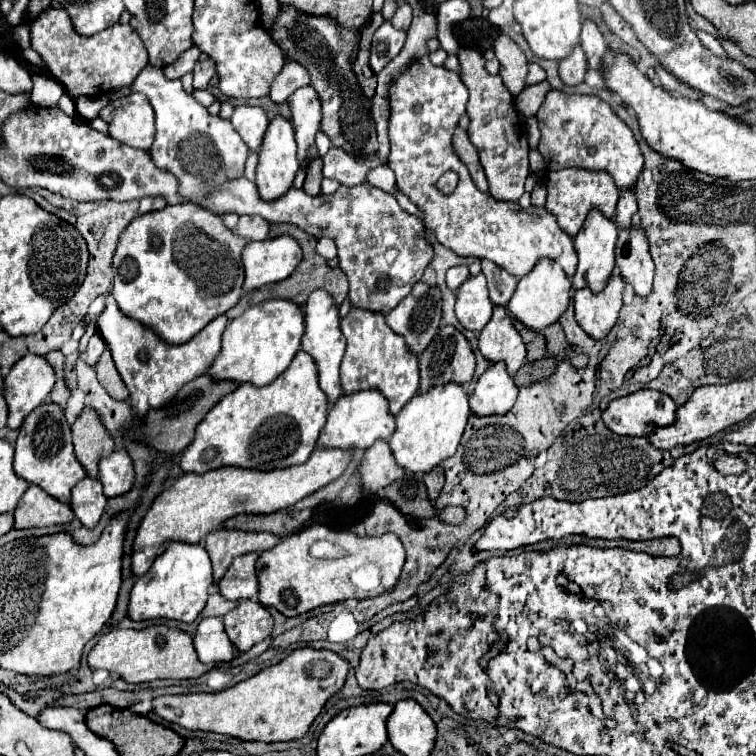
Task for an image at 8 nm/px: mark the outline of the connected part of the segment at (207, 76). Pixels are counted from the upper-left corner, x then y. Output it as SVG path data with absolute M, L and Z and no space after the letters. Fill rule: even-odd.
M207 60L207 62L199 62L195 68L193 68L193 88L207 88L209 86L209 80L217 74L217 66L213 60Z

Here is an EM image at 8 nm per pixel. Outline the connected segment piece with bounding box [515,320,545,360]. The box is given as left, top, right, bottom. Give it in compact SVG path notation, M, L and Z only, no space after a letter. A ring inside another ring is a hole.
M515 320L515 328L519 330L525 346L527 346L527 360L539 360L545 356L545 340L543 334L537 330L527 328L523 322Z

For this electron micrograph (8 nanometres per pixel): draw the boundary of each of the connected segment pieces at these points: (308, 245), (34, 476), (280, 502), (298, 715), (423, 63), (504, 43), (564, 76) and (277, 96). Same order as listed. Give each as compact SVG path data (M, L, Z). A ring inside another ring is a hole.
M271 224L271 234L269 234L269 236L275 238L275 236L281 236L281 234L293 236L293 238L299 242L299 246L303 248L303 260L301 260L301 264L293 270L293 274L291 274L289 278L285 278L285 280L281 280L281 282L275 282L275 284L269 284L269 286L263 286L263 288L257 288L257 290L253 290L253 292L243 294L241 300L237 302L237 306L235 306L233 310L227 312L229 320L233 320L233 318L237 318L239 314L243 314L245 308L249 308L249 306L253 306L253 304L259 304L259 302L265 302L265 300L271 300L271 298L285 298L285 300L291 300L291 302L303 306L303 304L307 302L307 296L309 296L315 288L325 288L325 290L333 296L333 300L335 300L337 306L345 300L347 290L349 290L345 272L339 270L339 266L337 266L337 268L331 268L331 266L327 264L327 260L315 252L317 238L313 238L311 234L303 232L301 228L297 228L297 226L293 226L293 224Z
M53 402L41 404L25 418L25 422L19 428L17 442L15 442L13 470L23 480L43 488L49 496L53 496L65 504L69 502L71 488L79 480L83 480L87 476L87 472L75 458L73 444L71 444L71 428L69 428L63 408L59 404L53 404Z
M315 448L307 462L299 466L289 466L285 470L237 470L237 466L227 466L221 470L211 470L209 474L181 474L175 482L165 488L151 504L149 512L141 520L137 538L133 544L133 574L143 576L153 560L167 548L173 540L201 542L209 532L221 528L221 524L237 514L269 514L293 506L305 496L317 492L329 482L337 480L347 464L353 460L353 450L337 448Z
M297 648L279 664L263 668L255 676L221 692L159 696L153 700L153 714L169 724L179 724L187 730L209 730L227 734L239 740L285 742L303 738L321 712L329 696L341 690L349 672L347 660L331 650ZM313 662L313 676L311 666Z
M423 56L415 60L389 88L389 104L391 104L391 118L389 118L389 142L391 142L391 154L389 154L389 166L397 176L397 186L401 192L423 212L423 222L425 228L433 230L437 240L457 252L459 256L471 256L471 258L487 258L495 262L497 266L505 268L509 274L515 278L525 276L539 258L551 258L555 260L567 276L575 274L577 268L577 252L573 246L573 238L557 226L557 220L553 214L547 212L545 206L529 206L527 210L521 208L517 202L499 202L493 200L493 196L481 192L475 182L471 180L471 174L467 166L461 162L457 152L453 150L453 132L459 126L459 118L465 114L467 106L467 86L461 82L461 78L443 68L443 66L433 66L429 56ZM445 172L457 172L459 184L453 190L453 194L443 196L437 192L435 184Z
M499 36L495 40L495 56L501 62L501 78L507 90L517 96L525 88L525 76L527 76L527 58L521 52L521 48L509 38L509 36Z
M575 46L573 54L569 54L569 58L563 58L559 62L559 76L565 84L583 82L585 70L587 70L587 58L585 58L581 46Z
M287 62L275 84L271 86L269 98L275 102L287 102L287 98L305 84L309 84L309 72L297 62Z

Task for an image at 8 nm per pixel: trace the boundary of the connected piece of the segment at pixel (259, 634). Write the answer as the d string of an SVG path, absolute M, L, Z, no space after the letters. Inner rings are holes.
M241 600L229 614L223 616L229 640L239 652L247 652L253 644L265 640L273 630L269 610L255 600Z

